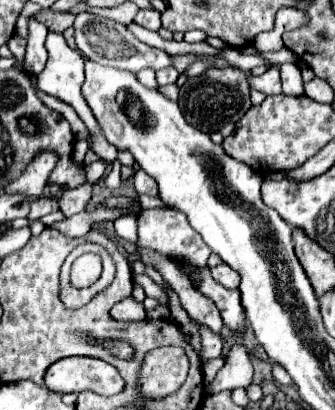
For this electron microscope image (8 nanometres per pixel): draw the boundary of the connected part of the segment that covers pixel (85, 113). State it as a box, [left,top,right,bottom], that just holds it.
[38,32,116,164]

